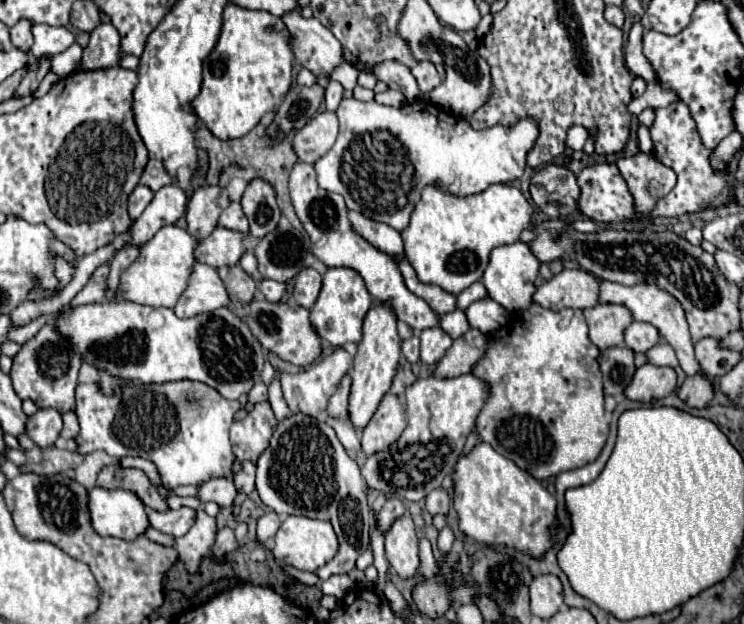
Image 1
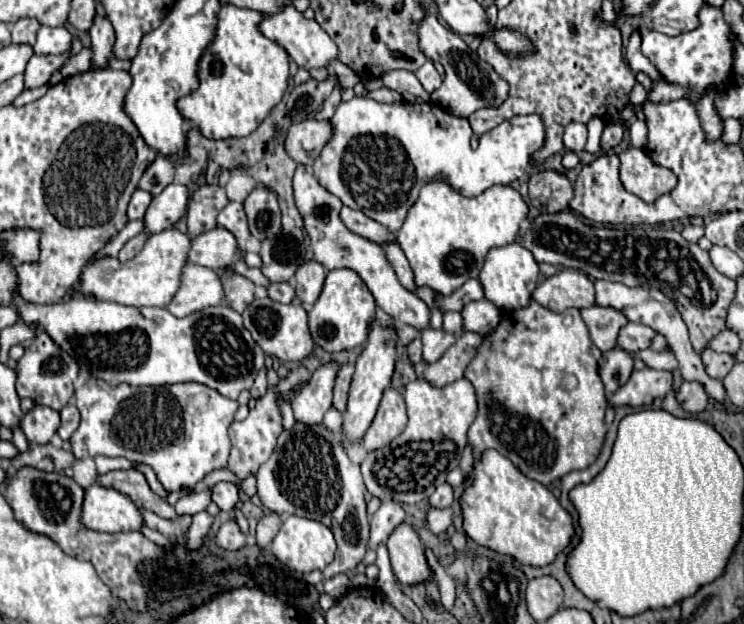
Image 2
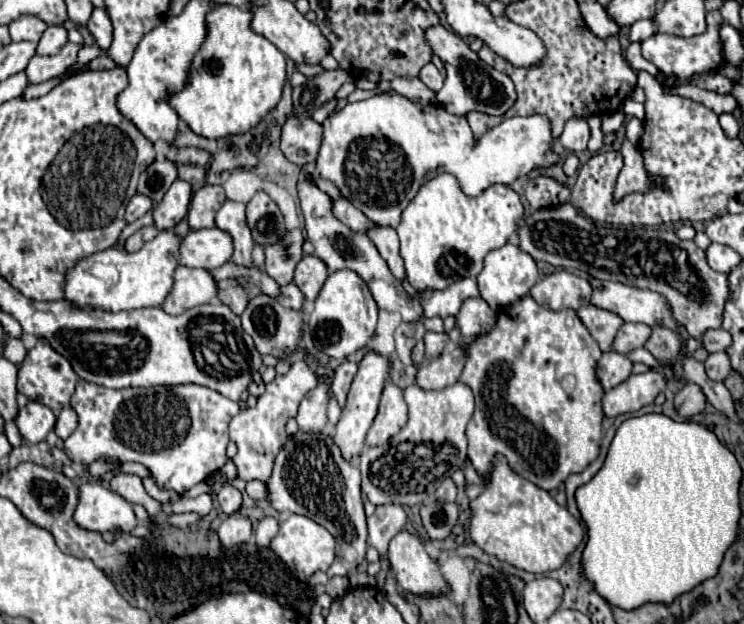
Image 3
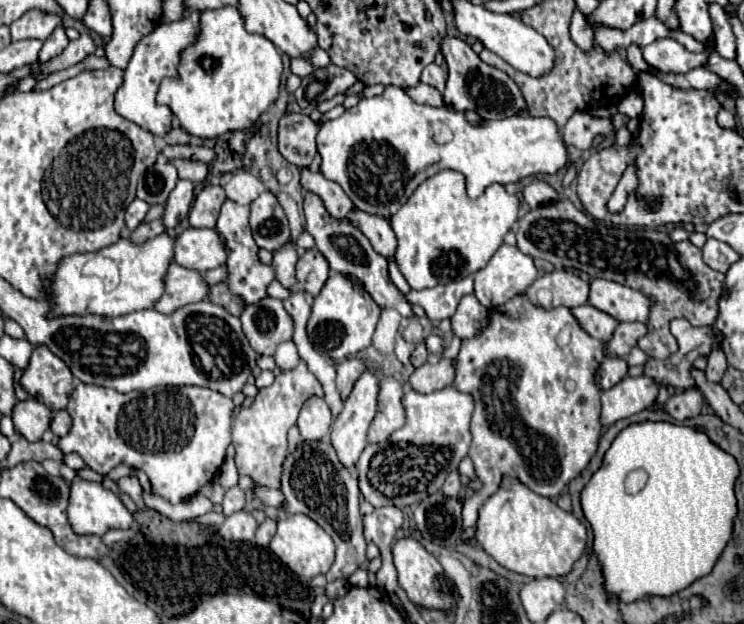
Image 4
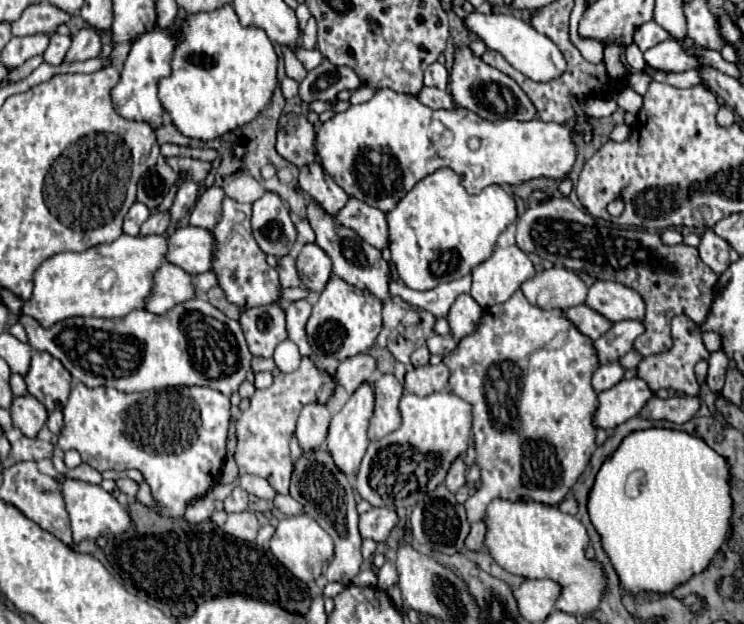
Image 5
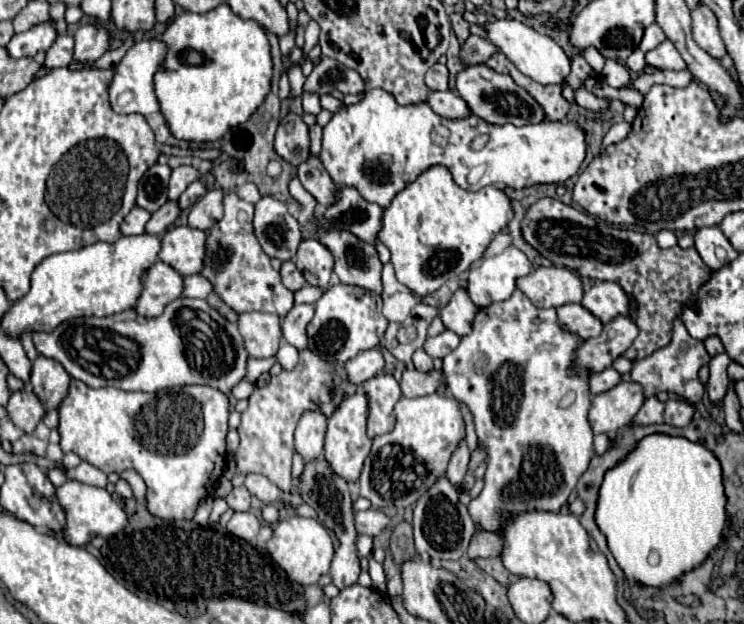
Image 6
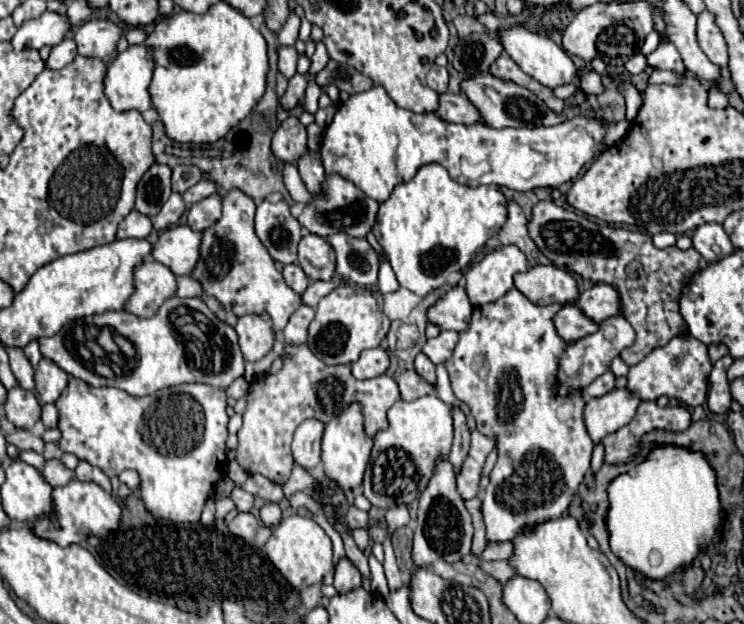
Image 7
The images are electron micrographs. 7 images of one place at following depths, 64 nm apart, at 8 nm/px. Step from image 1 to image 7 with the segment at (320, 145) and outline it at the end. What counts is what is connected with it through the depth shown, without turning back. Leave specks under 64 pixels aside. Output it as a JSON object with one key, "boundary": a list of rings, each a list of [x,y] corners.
{"boundary":[[[288,116],[272,138],[272,152],[280,162],[296,162],[306,152],[306,128],[296,116]]]}

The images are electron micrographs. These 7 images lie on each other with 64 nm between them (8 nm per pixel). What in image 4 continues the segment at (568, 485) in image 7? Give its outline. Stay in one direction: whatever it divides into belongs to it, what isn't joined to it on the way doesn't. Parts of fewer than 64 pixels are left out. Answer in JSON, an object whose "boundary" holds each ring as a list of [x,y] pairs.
{"boundary":[[[524,294],[492,308],[488,326],[474,338],[462,340],[452,386],[474,398],[470,458],[482,482],[482,488],[464,502],[464,528],[476,524],[478,510],[500,488],[502,478],[516,478],[538,496],[554,500],[588,466],[600,440],[600,390],[594,382],[598,356],[604,356],[602,342],[588,336],[568,308],[544,310],[530,304]]]}

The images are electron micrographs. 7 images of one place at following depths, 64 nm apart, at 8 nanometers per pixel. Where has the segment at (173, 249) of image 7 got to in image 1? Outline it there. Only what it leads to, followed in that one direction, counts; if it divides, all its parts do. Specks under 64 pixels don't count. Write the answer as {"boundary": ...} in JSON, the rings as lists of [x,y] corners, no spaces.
{"boundary":[[[218,226],[208,238],[198,242],[194,250],[194,258],[212,268],[236,266],[240,256],[244,254],[244,238],[246,234]]]}

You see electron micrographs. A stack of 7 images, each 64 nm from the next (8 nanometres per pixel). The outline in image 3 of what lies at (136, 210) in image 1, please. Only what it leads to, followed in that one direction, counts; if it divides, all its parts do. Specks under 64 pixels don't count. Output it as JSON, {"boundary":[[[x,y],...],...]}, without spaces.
{"boundary":[[[136,194],[136,196],[130,200],[130,204],[126,206],[126,222],[130,224],[130,222],[138,220],[138,218],[144,216],[150,208],[152,208],[152,202],[148,200],[148,196]]]}

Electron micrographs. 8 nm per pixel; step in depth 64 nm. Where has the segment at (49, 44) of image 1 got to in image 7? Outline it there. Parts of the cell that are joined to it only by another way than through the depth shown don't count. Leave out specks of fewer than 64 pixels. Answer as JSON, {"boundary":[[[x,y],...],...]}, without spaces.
{"boundary":[[[64,38],[58,46],[52,48],[50,58],[46,60],[46,66],[50,70],[60,70],[60,68],[68,66],[74,58],[76,58],[76,44],[72,38]]]}

